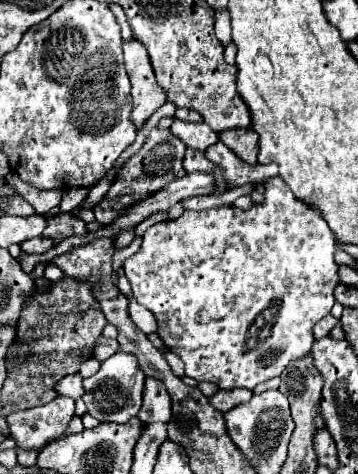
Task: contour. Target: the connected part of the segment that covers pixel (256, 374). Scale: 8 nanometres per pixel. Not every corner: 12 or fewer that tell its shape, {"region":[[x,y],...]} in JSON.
{"region":[[281,177],[123,263],[185,375],[253,389],[311,351],[333,233]]}

